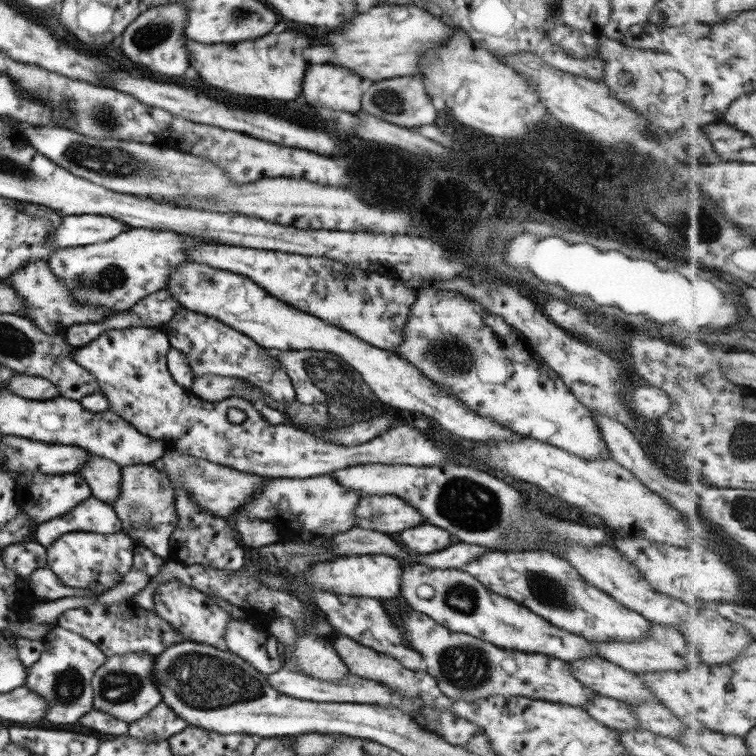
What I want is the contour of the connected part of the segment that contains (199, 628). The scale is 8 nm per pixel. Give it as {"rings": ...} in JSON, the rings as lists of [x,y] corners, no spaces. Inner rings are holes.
{"rings":[[[170,581],[161,584],[153,592],[153,612],[159,618],[165,619],[171,624],[171,629],[177,631],[185,641],[217,646],[217,642],[224,640],[223,633],[227,623],[232,619],[229,614],[219,610],[217,604],[203,595],[203,593],[181,585],[179,581]]]}

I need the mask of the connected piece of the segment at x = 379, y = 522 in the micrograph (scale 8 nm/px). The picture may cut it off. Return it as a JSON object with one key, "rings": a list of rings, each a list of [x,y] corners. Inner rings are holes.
{"rings":[[[394,494],[361,497],[353,509],[352,526],[388,535],[421,524],[424,518]]]}

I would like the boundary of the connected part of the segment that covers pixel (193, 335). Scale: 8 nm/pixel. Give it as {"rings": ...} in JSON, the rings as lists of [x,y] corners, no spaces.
{"rings":[[[181,307],[158,330],[166,334],[168,343],[185,355],[187,364],[195,376],[202,374],[216,374],[217,376],[231,376],[245,379],[255,387],[267,391],[284,410],[295,402],[294,388],[286,372],[277,367],[277,361],[268,358],[266,352],[254,340],[229,328],[216,318],[197,314]]]}

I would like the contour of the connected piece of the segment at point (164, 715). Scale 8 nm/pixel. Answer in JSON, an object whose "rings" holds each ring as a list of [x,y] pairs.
{"rings":[[[159,702],[145,717],[130,722],[126,734],[138,740],[166,740],[187,726],[188,724],[177,717],[167,705]]]}

